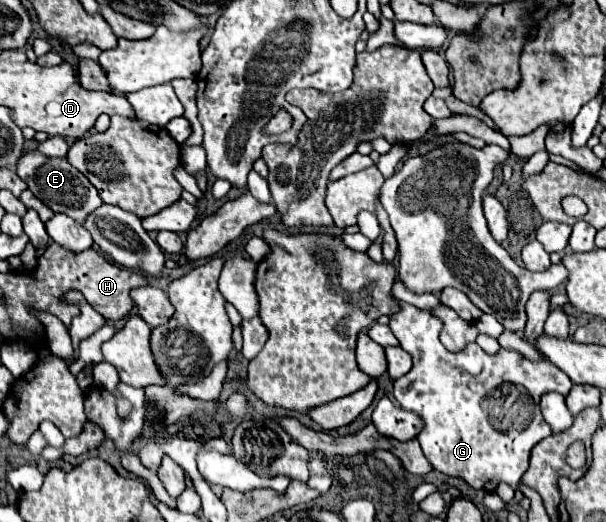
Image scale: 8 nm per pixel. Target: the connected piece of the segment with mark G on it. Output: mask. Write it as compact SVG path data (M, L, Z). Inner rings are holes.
M402 300L398 302L398 308L398 312L390 314L388 326L398 338L400 346L412 354L414 364L408 374L394 380L394 396L404 410L410 410L422 418L424 428L418 432L416 440L420 442L426 458L438 472L446 476L458 476L470 486L486 492L494 492L500 482L516 488L528 468L530 450L536 446L536 442L552 434L550 426L540 414L540 396L544 392L568 394L572 388L572 380L548 360L530 362L522 358L522 354L512 350L500 350L498 354L490 356L474 342L458 354L448 352L440 342L440 318Z

